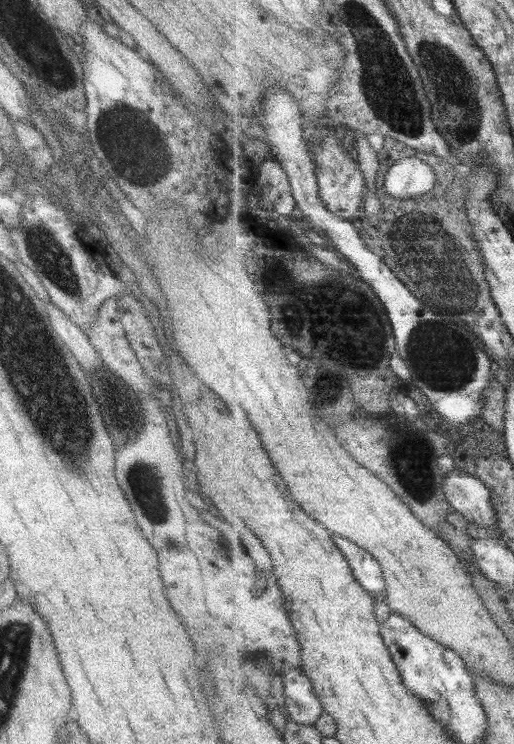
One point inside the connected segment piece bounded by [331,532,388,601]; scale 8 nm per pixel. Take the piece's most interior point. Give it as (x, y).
(367, 569)

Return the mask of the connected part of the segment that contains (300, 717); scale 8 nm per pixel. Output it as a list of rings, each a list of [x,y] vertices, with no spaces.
[[[295,668],[286,677],[286,700],[295,722],[314,725],[326,713],[322,700],[317,696],[312,680]]]

